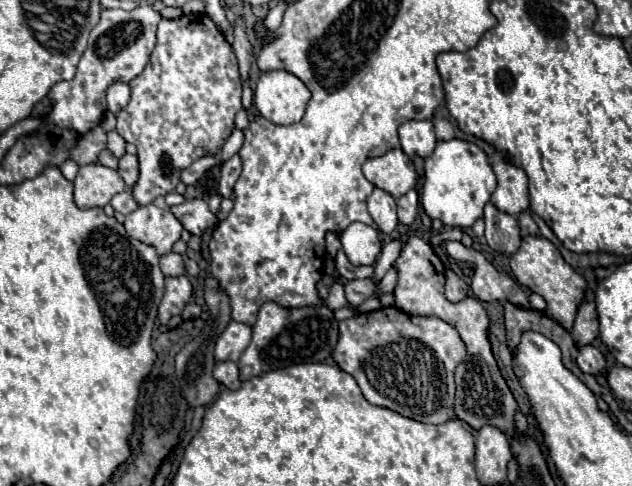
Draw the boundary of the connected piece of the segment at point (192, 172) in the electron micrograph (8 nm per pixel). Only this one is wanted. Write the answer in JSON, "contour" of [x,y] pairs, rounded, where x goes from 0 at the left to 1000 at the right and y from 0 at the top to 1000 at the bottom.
{"contour":[[[326,319],[326,323],[307,331],[301,344],[294,344],[294,348],[288,352],[288,360],[285,360],[288,377],[291,377],[291,381],[307,381],[307,377],[310,377],[332,344],[339,344],[342,335],[345,335],[345,331],[342,331],[335,319]]]}

